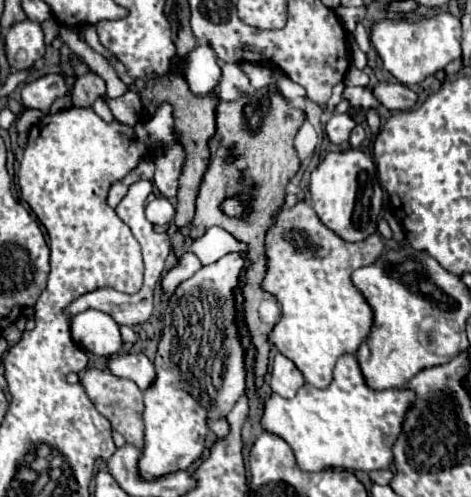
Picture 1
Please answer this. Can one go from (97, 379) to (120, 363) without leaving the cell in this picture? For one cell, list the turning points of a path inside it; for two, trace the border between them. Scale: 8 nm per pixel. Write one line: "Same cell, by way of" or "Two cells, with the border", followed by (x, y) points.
Two cells, with the border (106, 368), (107, 370), (109, 370), (109, 372), (111, 372), (111, 374), (114, 374), (119, 378), (126, 378), (127, 380), (132, 380), (143, 391)

